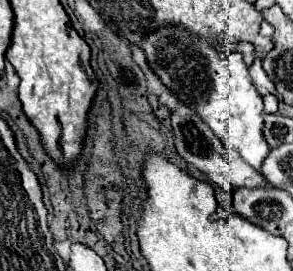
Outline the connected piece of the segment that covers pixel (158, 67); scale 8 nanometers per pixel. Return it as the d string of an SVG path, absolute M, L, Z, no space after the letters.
M164 26L146 34L138 44L148 60L148 66L162 80L162 84L194 114L198 114L212 132L222 140L224 148L236 150L250 166L260 170L270 154L262 136L262 96L258 94L240 52L228 52L226 58L220 50L206 40L188 32L184 26Z

